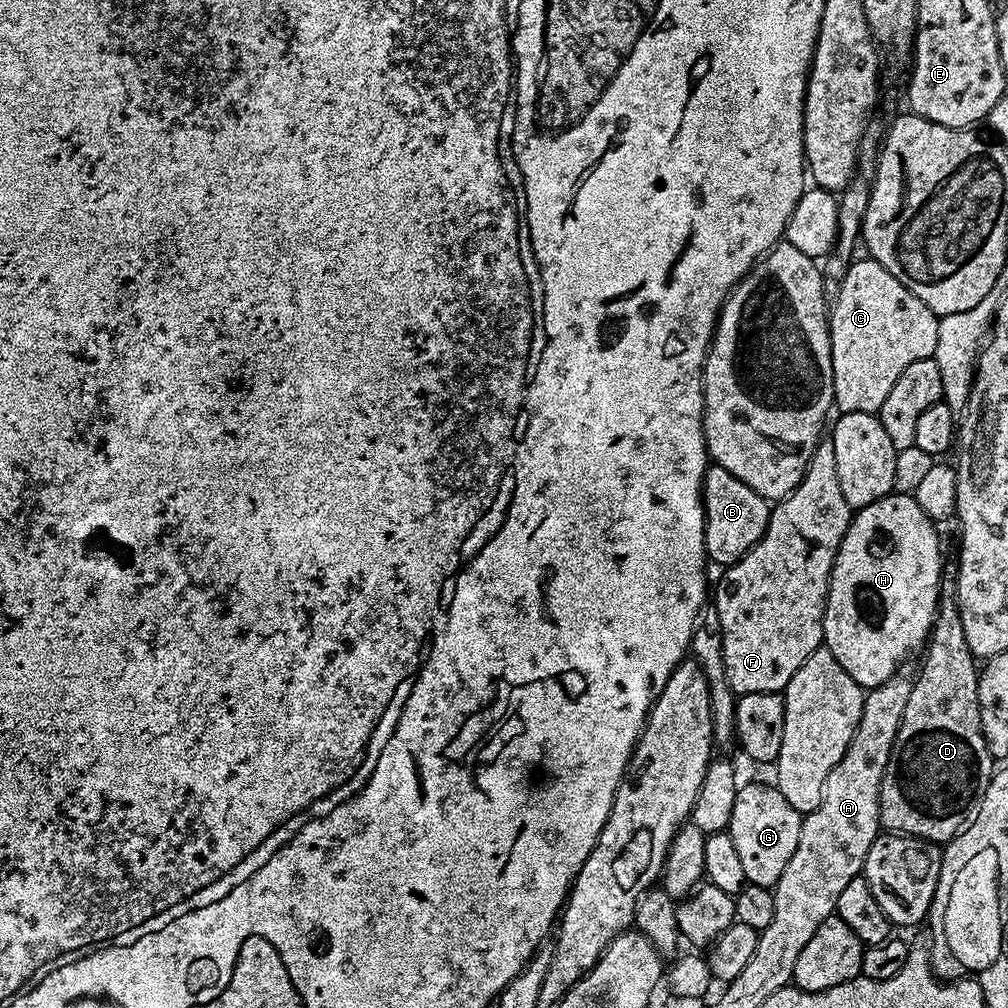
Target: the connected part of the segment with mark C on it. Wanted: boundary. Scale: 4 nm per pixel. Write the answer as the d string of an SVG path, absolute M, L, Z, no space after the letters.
M871 258L853 260L830 308L835 407L841 413L879 413L898 374L918 358L935 357L939 325L936 313L906 290L890 270Z

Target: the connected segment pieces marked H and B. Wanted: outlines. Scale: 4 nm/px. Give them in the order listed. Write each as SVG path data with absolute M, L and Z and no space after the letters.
M889 494L878 502L870 502L870 506L859 509L848 524L848 529L842 538L836 561L832 567L832 576L828 579L828 601L824 604L823 647L828 648L830 654L834 654L836 664L842 666L842 670L846 674L850 674L850 678L854 682L858 682L861 689L876 688L892 679L898 672L896 664L902 663L915 648L923 649L929 639L932 624L936 621L936 603L940 597L940 578L942 575L942 569L940 569L940 536L936 533L936 528L937 525L923 512L922 507L912 494Z
M717 464L709 466L704 471L704 548L708 551L709 561L713 565L727 566L742 559L760 541L762 534L766 534L769 511L769 501L754 490L750 490L750 486L746 486L746 482L734 478L734 474L730 474L730 470Z

